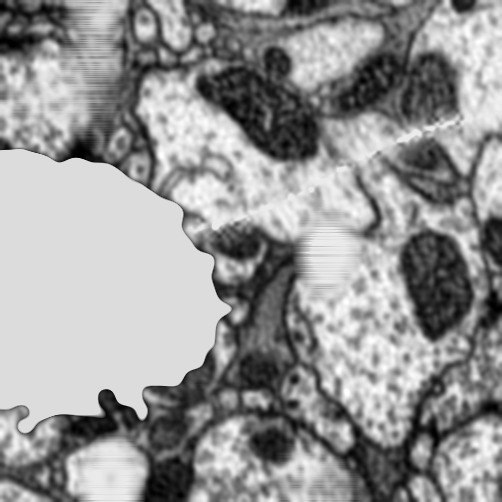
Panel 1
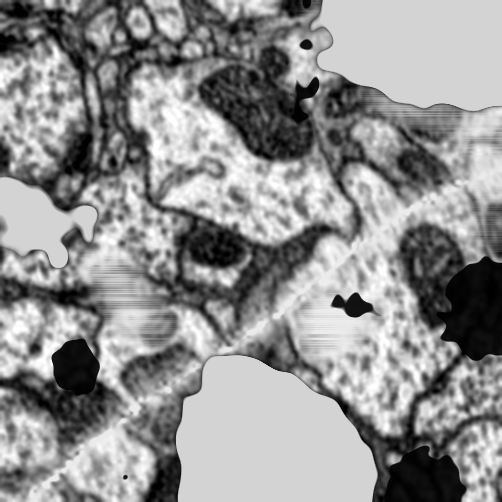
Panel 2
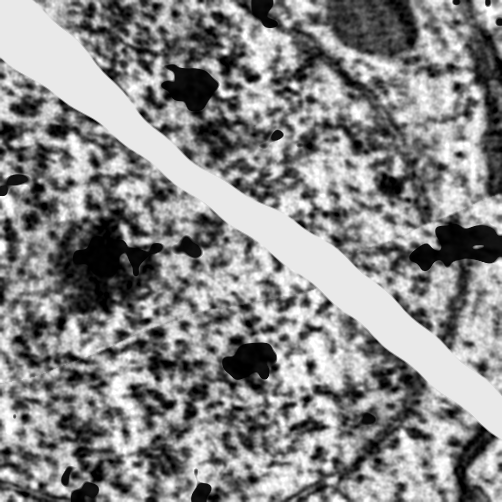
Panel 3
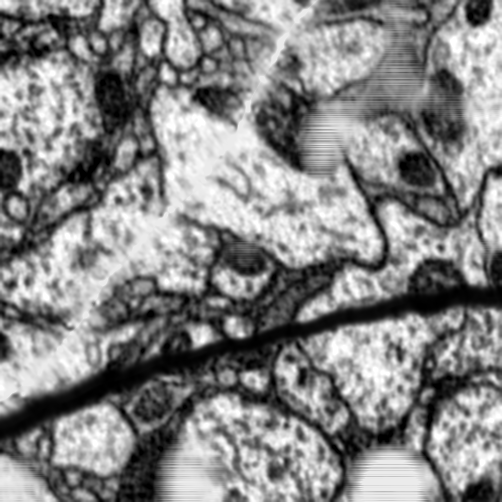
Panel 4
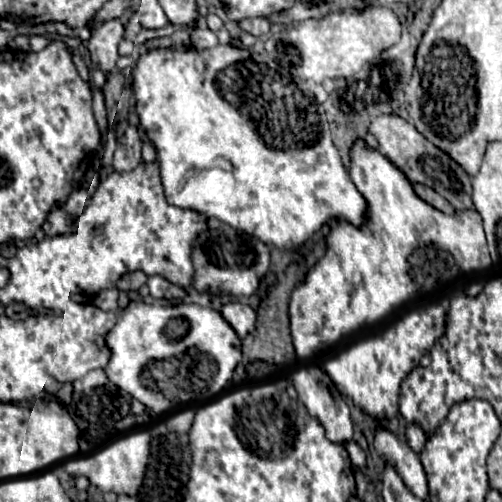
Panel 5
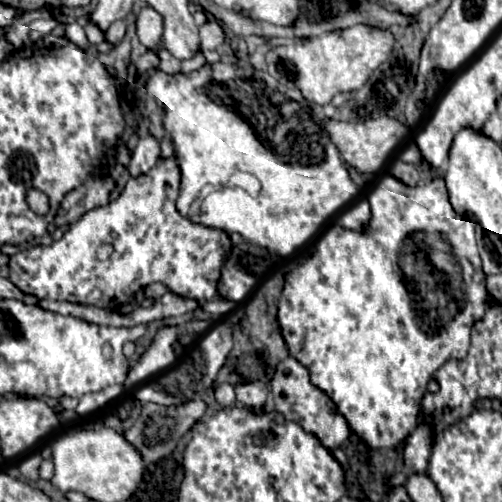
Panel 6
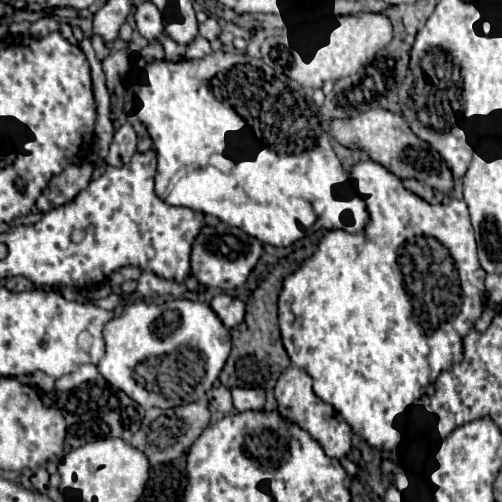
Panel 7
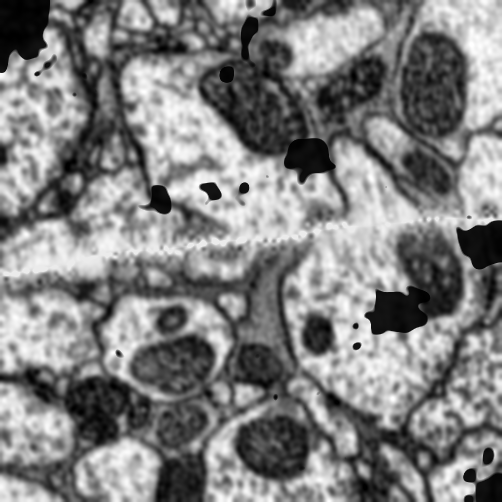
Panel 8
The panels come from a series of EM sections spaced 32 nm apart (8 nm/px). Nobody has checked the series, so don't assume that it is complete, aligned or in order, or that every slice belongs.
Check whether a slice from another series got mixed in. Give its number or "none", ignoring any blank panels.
3

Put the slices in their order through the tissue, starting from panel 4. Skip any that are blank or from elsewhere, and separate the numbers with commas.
4, 6, 1, 7, 2, 5, 8

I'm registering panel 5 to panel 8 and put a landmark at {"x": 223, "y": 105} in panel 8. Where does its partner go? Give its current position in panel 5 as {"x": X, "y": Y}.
{"x": 235, "y": 102}

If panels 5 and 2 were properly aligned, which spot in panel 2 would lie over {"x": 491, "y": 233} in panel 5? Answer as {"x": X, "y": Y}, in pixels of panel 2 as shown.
{"x": 486, "y": 216}

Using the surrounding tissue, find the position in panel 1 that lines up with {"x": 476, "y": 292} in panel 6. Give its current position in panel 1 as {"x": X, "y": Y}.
{"x": 481, "y": 294}

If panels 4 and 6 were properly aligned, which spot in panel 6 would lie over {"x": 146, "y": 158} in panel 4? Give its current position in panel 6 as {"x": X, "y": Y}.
{"x": 167, "y": 155}

